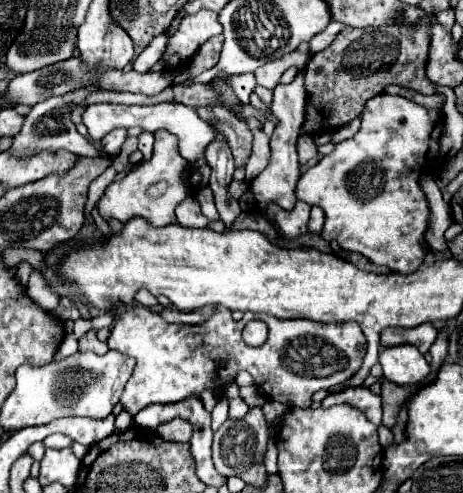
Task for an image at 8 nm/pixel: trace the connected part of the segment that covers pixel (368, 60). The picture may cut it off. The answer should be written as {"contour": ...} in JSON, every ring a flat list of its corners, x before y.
{"contour":[[396,16,396,20,392,24,386,24,382,28,344,28,334,42,324,48,322,52,318,52,306,70,306,92,308,92,308,104,306,104,306,122,304,128,308,134,318,134,320,130,336,130,342,124,348,124,350,120,354,120,356,116,362,114,364,104,374,98,376,94,380,94,388,84,398,84,398,86,406,86,412,88,420,94,434,94,436,86,432,86,432,82,428,82,426,78,426,64,428,64,428,50,430,50,430,32,432,32,432,16,424,16,420,18,416,24,410,24,406,20,402,20,400,16]]}

